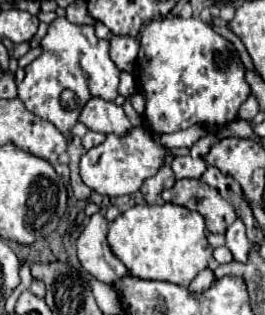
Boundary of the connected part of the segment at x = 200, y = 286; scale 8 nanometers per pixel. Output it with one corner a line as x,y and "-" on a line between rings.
210,260
210,268
206,268
206,270
202,270
194,280
192,280
192,284
190,284
190,290
192,290
192,294
200,294
200,290
208,290
208,286
212,284
212,280
214,280
214,274
212,274
212,264
216,264
214,260

